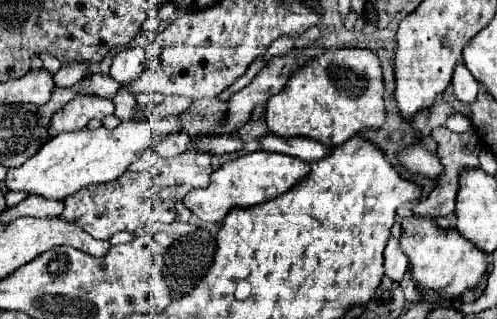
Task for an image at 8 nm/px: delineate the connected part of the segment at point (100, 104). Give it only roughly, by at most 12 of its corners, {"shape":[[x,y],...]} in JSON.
{"shape":[[75,96],[61,108],[49,136],[85,128],[115,112],[111,98]]}

